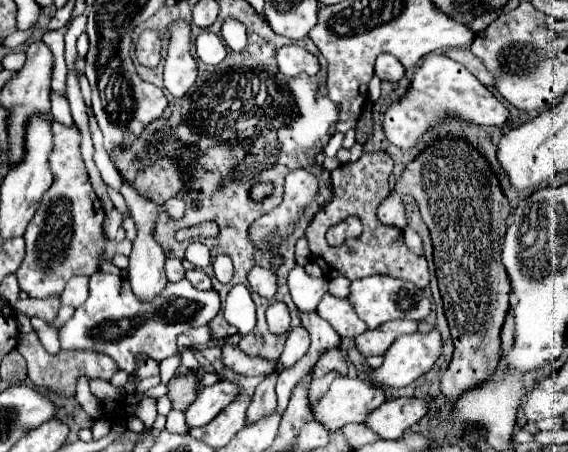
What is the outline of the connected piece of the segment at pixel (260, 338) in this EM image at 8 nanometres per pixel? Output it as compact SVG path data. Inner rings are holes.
M253 292L253 302L257 306L257 326L255 330L251 330L247 336L243 336L243 340L239 342L239 348L247 354L247 356L259 356L259 358L267 358L267 360L277 360L283 352L283 344L285 344L285 334L271 334L265 322L265 310L273 300L261 298L259 294Z

